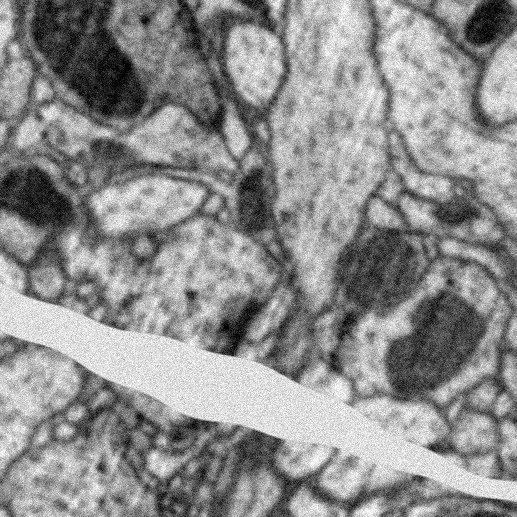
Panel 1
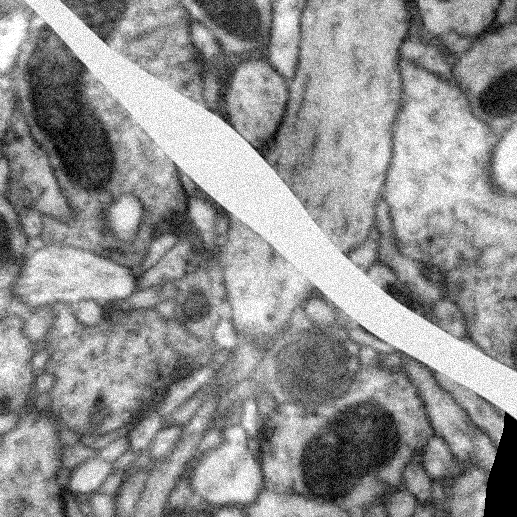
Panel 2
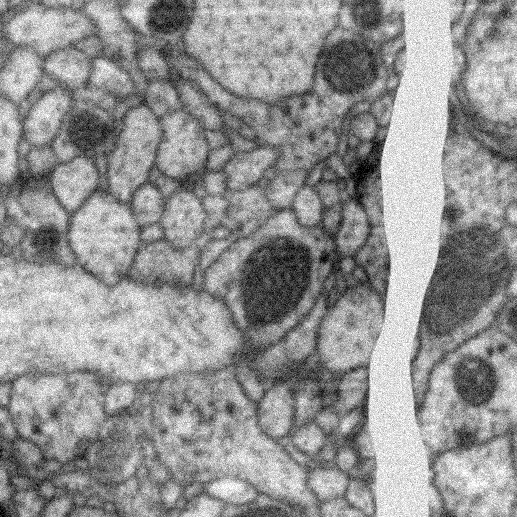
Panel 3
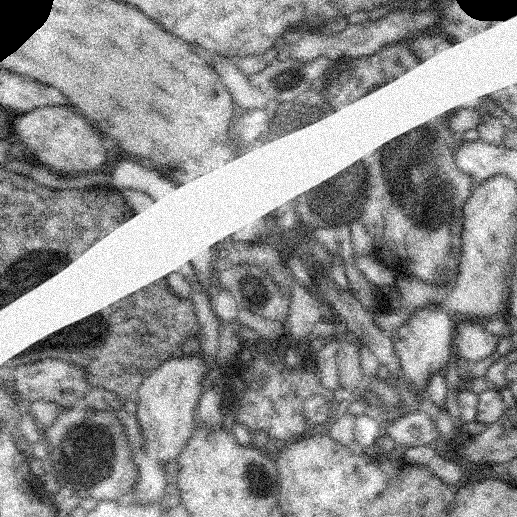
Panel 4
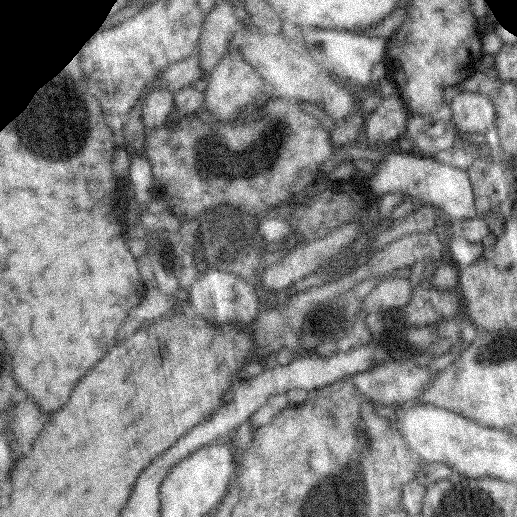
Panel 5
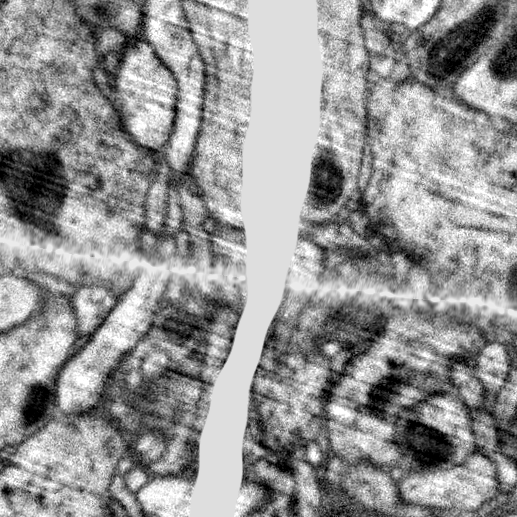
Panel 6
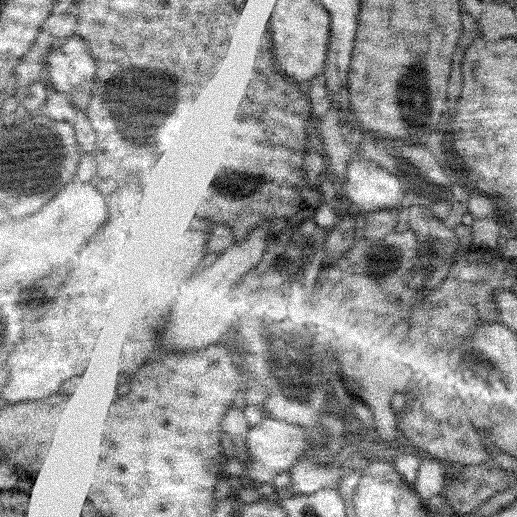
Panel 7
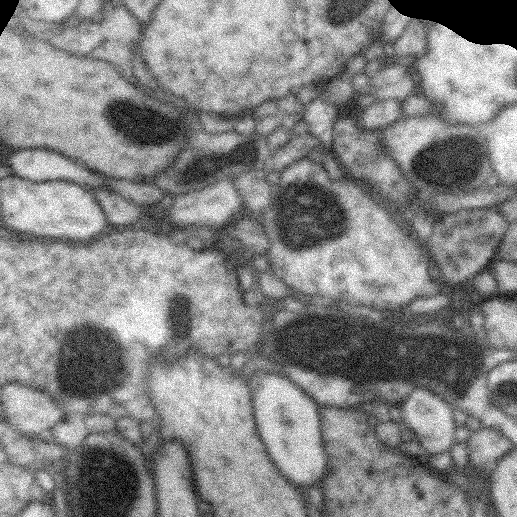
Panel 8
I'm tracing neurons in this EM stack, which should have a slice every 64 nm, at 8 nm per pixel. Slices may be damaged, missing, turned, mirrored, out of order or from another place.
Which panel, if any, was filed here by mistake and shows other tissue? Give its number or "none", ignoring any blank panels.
3

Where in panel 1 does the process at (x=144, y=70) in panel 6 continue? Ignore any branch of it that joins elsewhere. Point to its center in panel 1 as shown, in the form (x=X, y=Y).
(x=254, y=61)

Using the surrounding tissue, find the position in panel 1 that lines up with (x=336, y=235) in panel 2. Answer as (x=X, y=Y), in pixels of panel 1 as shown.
(x=355, y=169)

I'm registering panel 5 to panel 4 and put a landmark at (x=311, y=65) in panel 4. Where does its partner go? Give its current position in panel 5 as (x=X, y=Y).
(x=154, y=219)

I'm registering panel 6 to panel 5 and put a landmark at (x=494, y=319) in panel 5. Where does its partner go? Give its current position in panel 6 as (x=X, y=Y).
(x=60, y=427)

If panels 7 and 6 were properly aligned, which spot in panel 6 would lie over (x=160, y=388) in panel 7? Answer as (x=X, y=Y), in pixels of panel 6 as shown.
(x=44, y=463)

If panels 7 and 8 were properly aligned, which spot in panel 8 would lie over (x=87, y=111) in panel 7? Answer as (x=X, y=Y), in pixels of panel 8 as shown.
(x=83, y=412)

